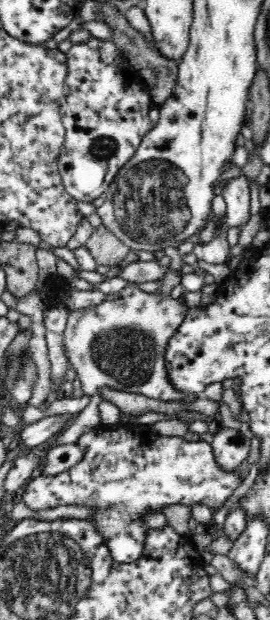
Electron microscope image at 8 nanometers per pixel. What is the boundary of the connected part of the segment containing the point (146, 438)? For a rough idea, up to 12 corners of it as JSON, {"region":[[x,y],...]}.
{"region":[[100,424],[72,469],[34,477],[34,511],[95,509],[118,562],[136,561],[145,517],[210,509],[244,481],[209,437]]}

